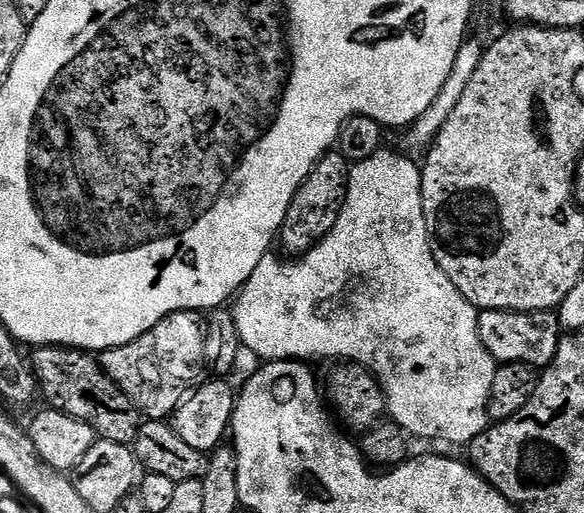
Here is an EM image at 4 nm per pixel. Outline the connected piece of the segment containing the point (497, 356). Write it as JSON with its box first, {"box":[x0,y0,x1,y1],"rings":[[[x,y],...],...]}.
{"box":[478,311,564,369],"rings":[[[482,311],[478,316],[480,339],[495,364],[526,363],[535,369],[545,369],[556,357],[558,340],[564,331],[554,311]]]}

